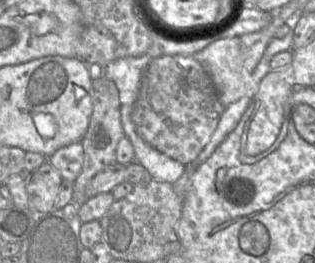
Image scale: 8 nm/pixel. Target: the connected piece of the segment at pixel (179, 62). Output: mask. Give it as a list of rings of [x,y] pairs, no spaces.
[[[164,55],[152,59],[144,71],[131,118],[148,145],[183,165],[192,165],[210,141],[225,108],[199,61],[190,55]]]

